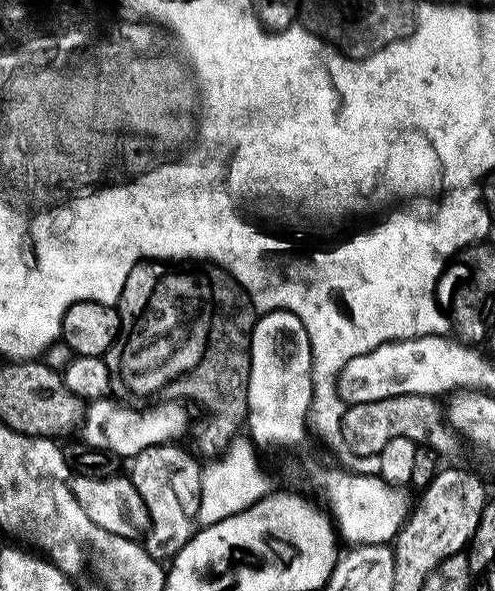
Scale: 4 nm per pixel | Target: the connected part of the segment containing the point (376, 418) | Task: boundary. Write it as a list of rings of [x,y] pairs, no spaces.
[[[399,395],[373,403],[348,406],[341,414],[342,442],[358,455],[380,454],[381,449],[396,437],[406,437],[422,446],[430,445],[437,453],[453,453],[457,449],[457,441],[459,442],[458,434],[447,423],[442,406],[440,409],[436,403],[432,397]]]

